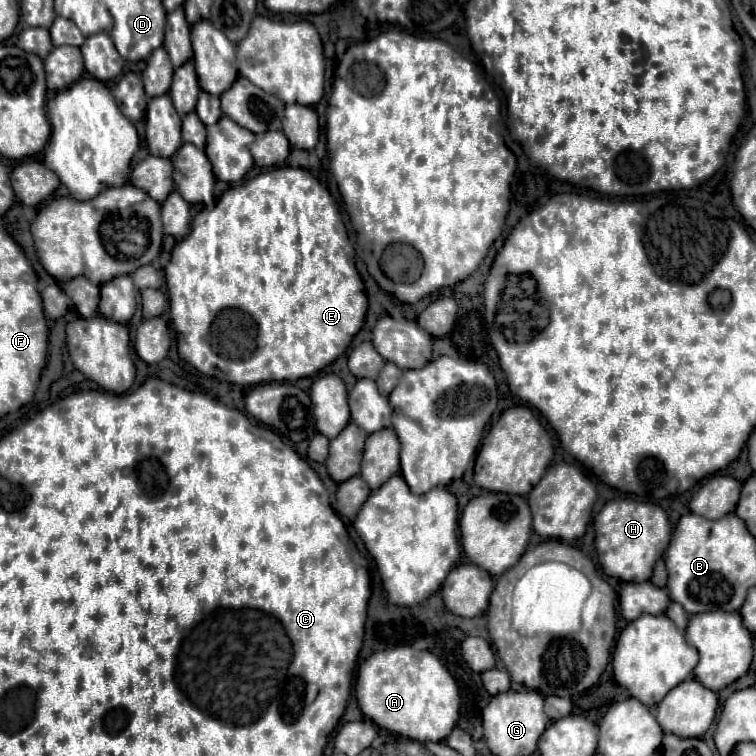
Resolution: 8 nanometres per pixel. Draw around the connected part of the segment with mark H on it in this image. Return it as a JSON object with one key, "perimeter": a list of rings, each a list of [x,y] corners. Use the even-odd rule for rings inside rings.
{"perimeter":[[[628,498],[610,500],[594,518],[596,552],[604,574],[620,578],[624,582],[646,582],[652,576],[654,564],[662,558],[670,542],[670,522],[666,512],[648,502],[636,502]]]}

